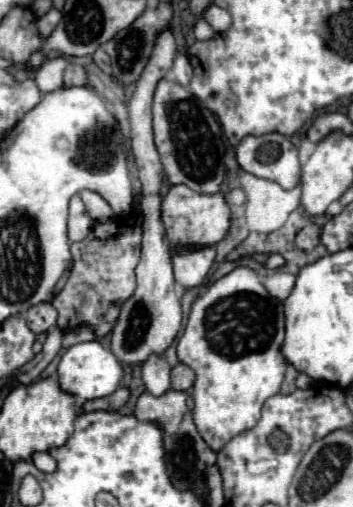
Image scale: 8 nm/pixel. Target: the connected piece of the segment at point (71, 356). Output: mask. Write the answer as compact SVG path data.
M88 341L88 343L78 343L66 349L58 363L58 383L64 393L72 393L74 397L80 397L84 401L88 399L98 399L114 393L120 385L120 379L124 375L122 365L116 361L114 353L106 349L100 341Z

